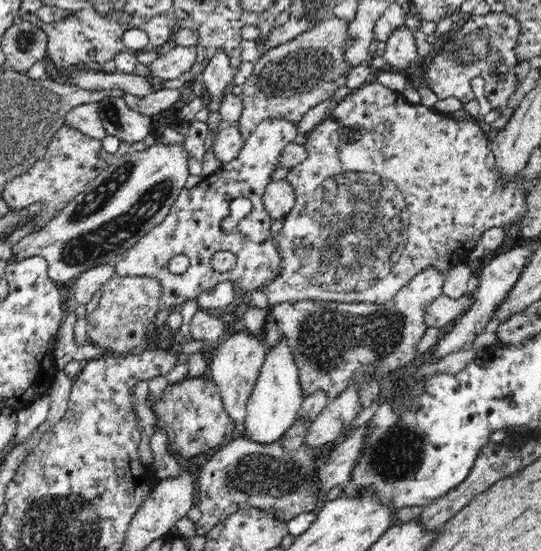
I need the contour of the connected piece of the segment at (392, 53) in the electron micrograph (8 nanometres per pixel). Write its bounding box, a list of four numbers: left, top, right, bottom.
[382,25,417,72]

